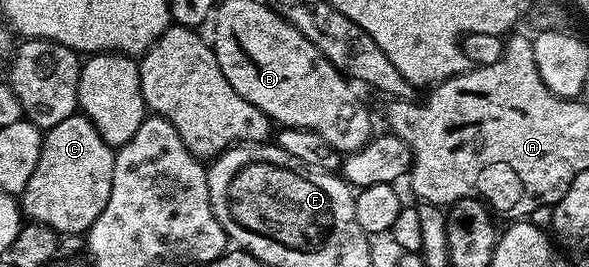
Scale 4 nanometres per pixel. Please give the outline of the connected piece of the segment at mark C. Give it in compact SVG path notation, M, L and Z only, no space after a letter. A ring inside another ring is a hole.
M78 113L67 117L67 121L59 121L59 125L44 132L39 165L35 165L31 181L27 181L19 196L24 218L47 225L61 237L84 236L99 213L103 213L107 197L111 197L111 177L115 173L116 160L114 148L99 137L87 116Z

